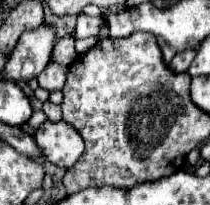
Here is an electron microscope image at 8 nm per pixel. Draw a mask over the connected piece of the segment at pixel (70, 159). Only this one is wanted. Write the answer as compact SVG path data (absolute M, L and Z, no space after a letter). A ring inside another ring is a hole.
M62 120L44 122L36 130L34 140L42 150L44 158L58 168L72 168L84 152L82 138L76 134L72 126L66 126L66 122Z

